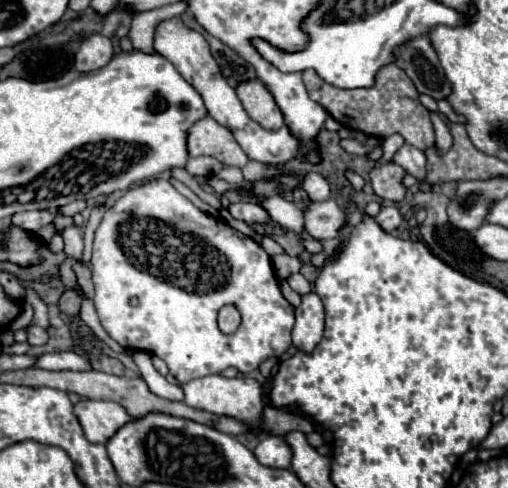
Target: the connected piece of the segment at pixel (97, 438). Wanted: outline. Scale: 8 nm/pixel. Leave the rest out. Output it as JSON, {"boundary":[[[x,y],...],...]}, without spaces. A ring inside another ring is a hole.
{"boundary":[[[84,399],[74,405],[74,413],[84,429],[84,435],[90,443],[108,443],[108,439],[134,417],[114,401],[90,401]]]}

